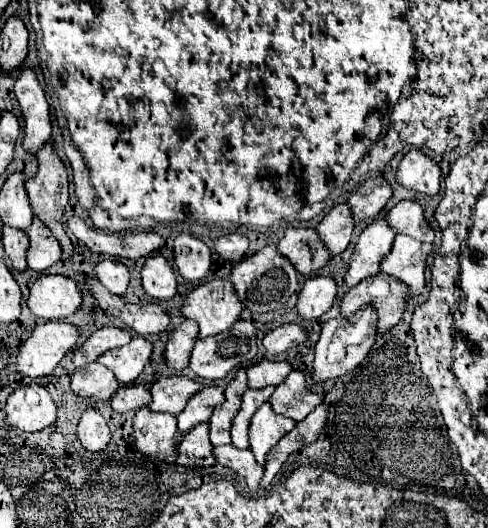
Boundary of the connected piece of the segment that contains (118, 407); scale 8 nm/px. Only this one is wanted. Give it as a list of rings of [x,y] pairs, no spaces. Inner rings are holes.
[[[143,385],[133,387],[119,387],[111,397],[111,409],[115,413],[125,413],[131,409],[141,409],[149,405],[149,389]]]

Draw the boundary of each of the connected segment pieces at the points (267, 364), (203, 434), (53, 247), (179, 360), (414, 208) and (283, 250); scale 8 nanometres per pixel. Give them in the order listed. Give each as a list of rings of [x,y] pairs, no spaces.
[[[261,361],[247,369],[249,389],[263,389],[267,385],[279,385],[291,371],[287,361]]]
[[[207,423],[193,427],[183,441],[177,445],[177,465],[183,467],[211,467],[213,465],[213,445],[209,443]]]
[[[35,217],[27,229],[29,249],[27,249],[27,267],[35,273],[45,273],[51,265],[61,259],[61,245],[53,239],[51,231]]]
[[[183,321],[177,329],[169,333],[163,357],[171,369],[183,371],[187,367],[189,351],[193,349],[195,339],[197,339],[197,325],[191,321]]]
[[[399,201],[387,213],[387,223],[395,233],[409,235],[421,243],[433,241],[433,229],[425,221],[423,207],[417,201]]]
[[[289,227],[283,235],[283,239],[277,243],[277,251],[285,259],[289,259],[289,263],[301,275],[309,275],[309,273],[319,271],[331,257],[321,247],[321,241],[317,239],[315,229]]]

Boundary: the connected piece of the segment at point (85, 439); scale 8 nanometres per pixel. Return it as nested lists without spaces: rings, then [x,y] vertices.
[[[85,409],[79,421],[79,429],[77,429],[79,441],[81,445],[89,451],[89,453],[99,453],[109,445],[109,427],[103,419],[103,415],[97,409]]]

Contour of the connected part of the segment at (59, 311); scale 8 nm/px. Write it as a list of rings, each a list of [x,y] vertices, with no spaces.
[[[43,275],[41,279],[37,279],[29,291],[29,299],[27,299],[29,309],[33,311],[33,315],[39,321],[63,321],[69,315],[73,315],[79,305],[81,305],[81,293],[75,281],[63,277],[63,275]]]

